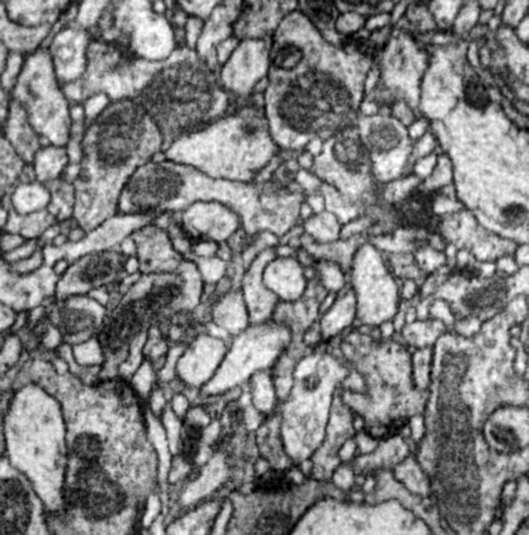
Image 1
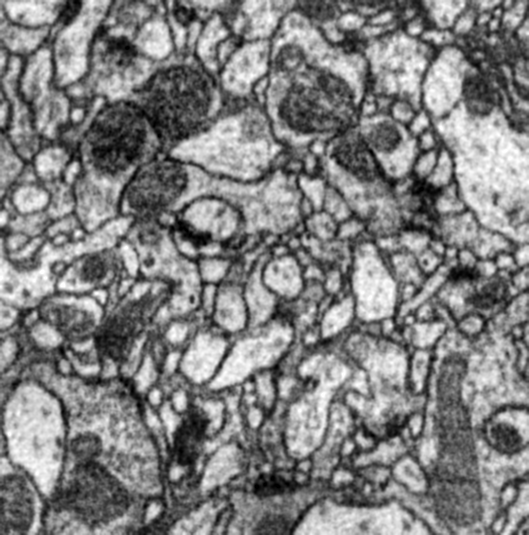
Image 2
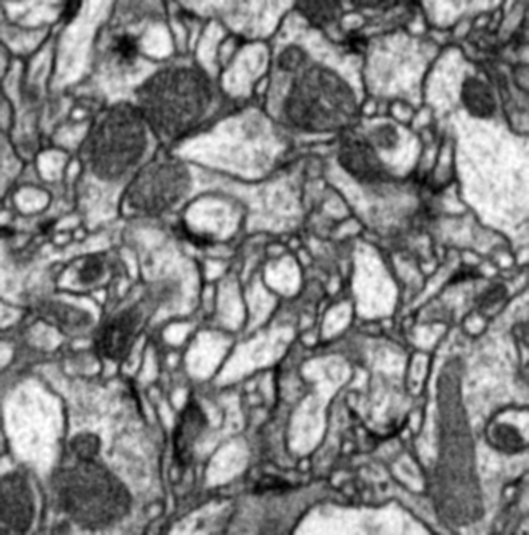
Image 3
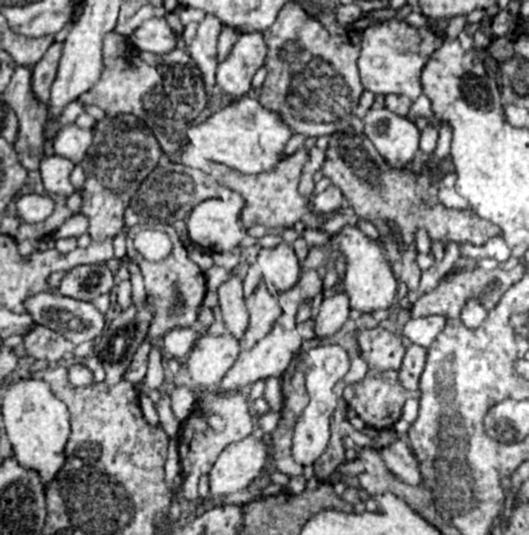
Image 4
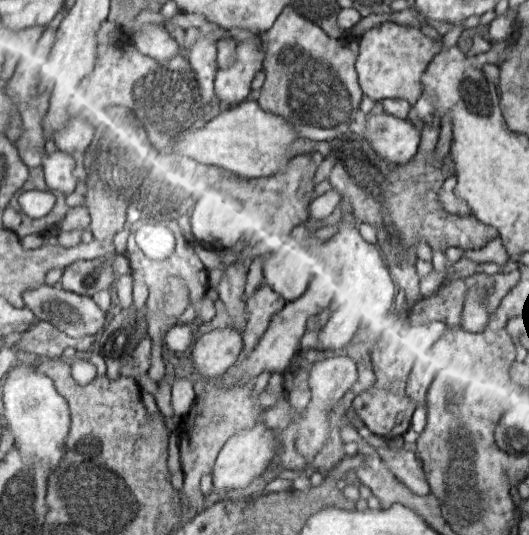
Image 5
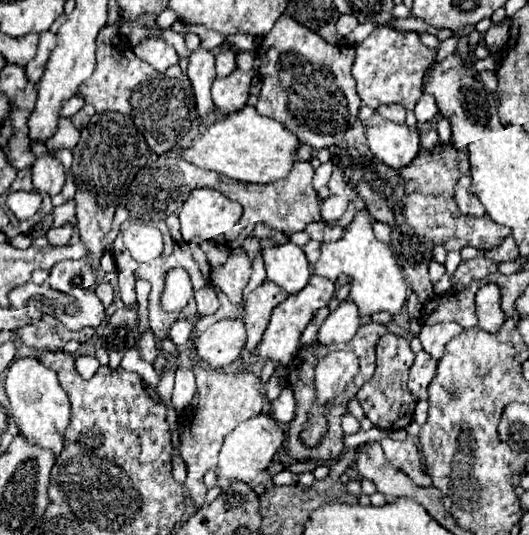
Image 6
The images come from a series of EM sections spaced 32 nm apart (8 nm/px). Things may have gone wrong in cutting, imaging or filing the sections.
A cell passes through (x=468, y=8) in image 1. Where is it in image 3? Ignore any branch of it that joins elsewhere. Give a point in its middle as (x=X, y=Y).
(x=460, y=32)

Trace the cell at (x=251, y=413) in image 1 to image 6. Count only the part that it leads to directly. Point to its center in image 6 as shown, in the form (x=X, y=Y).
(x=284, y=409)

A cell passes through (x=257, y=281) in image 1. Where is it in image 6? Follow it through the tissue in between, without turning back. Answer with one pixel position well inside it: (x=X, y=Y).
(x=261, y=303)

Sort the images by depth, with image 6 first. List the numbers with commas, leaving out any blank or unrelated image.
6, 5, 4, 3, 2, 1

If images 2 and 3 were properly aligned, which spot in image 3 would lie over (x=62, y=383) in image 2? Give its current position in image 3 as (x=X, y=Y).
(x=62, y=383)

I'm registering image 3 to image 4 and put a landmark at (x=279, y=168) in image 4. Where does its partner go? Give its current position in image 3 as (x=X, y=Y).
(x=283, y=176)

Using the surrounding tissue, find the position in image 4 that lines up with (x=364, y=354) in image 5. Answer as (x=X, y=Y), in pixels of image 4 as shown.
(x=355, y=343)

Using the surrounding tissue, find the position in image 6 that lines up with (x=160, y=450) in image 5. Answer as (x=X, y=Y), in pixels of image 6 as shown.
(x=163, y=444)

